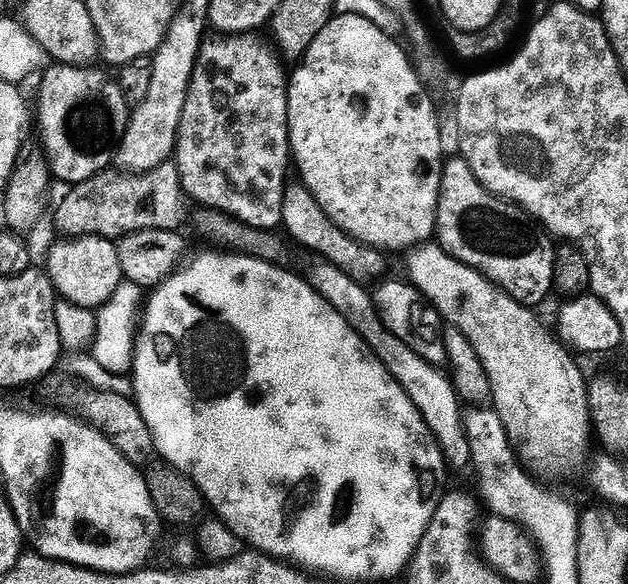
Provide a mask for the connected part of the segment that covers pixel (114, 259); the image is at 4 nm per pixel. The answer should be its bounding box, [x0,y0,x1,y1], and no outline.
[45,237,125,312]

